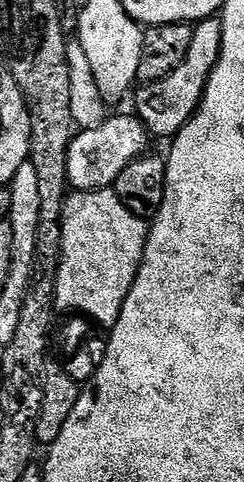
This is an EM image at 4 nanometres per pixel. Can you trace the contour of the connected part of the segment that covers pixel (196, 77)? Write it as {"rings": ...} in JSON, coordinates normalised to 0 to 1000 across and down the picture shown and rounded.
{"rings":[[[877,33],[803,48],[783,83],[783,108],[766,108],[766,116],[742,127],[734,141],[705,145],[656,170],[598,170],[574,180],[553,237],[611,268],[615,280],[643,284],[648,278],[652,284],[680,286],[680,290],[705,288],[787,249],[807,218],[824,214],[824,201],[840,197],[865,149],[906,114],[910,83],[902,35]]]}

